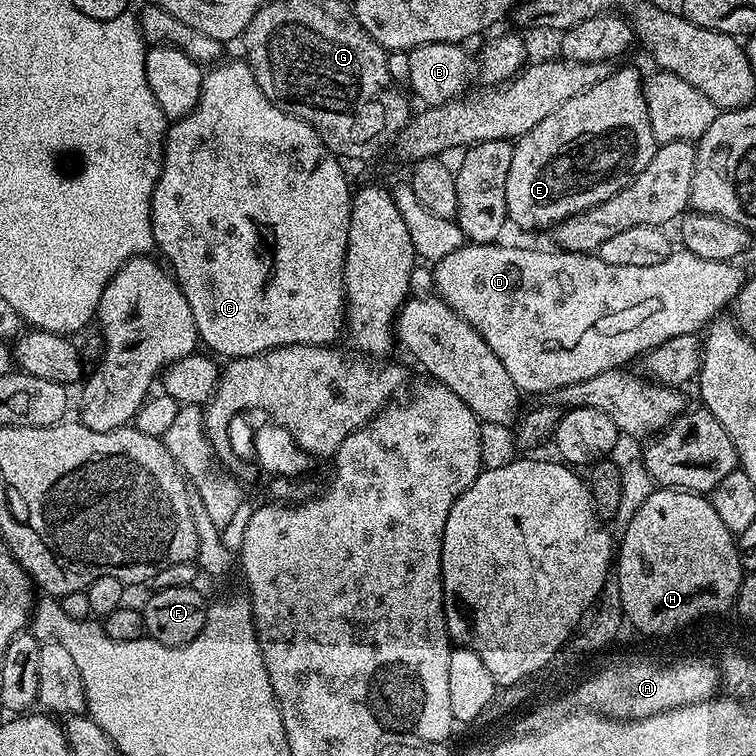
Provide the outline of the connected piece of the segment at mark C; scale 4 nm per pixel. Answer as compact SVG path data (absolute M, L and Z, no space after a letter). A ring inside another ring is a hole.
M243 59L227 60L205 71L198 106L194 106L194 110L182 119L169 123L168 135L164 137L164 161L152 195L152 238L155 247L158 252L160 248L159 255L166 261L171 275L184 291L186 302L190 302L196 335L199 343L209 348L205 348L209 353L217 357L235 358L295 344L331 345L335 341L332 339L339 332L341 335L346 328L344 259L350 230L353 189L348 189L348 176L340 165L343 164L341 157L327 148L318 133L297 116L286 114L278 106L271 104L266 94L262 94L248 63Z

